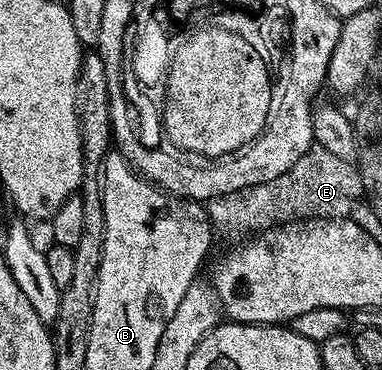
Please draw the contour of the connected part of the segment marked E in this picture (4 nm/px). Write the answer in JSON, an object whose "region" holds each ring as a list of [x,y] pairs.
{"region":[[[312,145],[305,153],[305,157],[301,157],[301,161],[293,165],[293,169],[281,173],[281,177],[265,181],[261,185],[225,193],[221,197],[213,197],[207,200],[205,206],[207,220],[218,234],[220,231],[223,235],[235,235],[238,231],[259,233],[280,223],[296,223],[298,219],[346,219],[363,198],[362,178],[359,176],[358,166],[350,159],[342,159],[318,145]]]}

